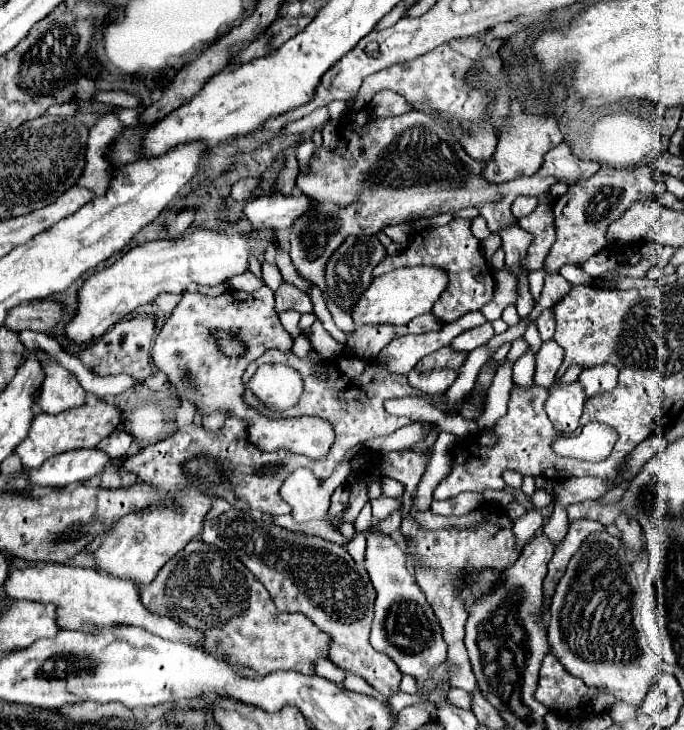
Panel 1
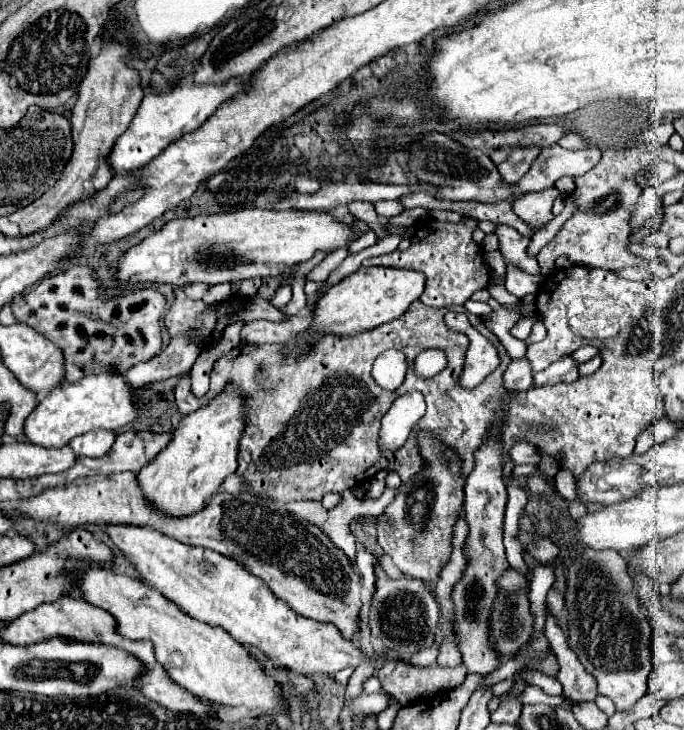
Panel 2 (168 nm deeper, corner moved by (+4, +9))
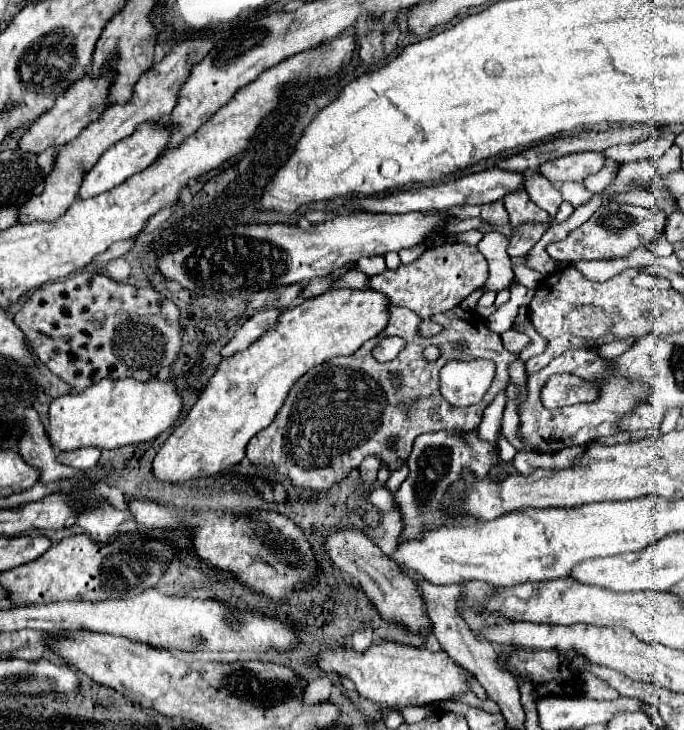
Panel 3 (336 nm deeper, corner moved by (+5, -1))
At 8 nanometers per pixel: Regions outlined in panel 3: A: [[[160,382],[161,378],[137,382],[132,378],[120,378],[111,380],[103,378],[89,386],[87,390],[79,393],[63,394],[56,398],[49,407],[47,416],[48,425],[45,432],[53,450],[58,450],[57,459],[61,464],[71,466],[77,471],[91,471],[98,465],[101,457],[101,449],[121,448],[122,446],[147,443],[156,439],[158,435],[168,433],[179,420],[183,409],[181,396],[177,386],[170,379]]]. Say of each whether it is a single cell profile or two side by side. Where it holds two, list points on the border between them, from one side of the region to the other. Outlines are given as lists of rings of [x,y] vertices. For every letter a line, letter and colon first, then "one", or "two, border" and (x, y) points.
A: two, border (100, 449), (97, 446), (85, 446), (58, 453)

